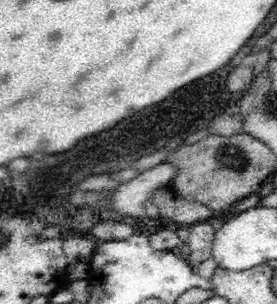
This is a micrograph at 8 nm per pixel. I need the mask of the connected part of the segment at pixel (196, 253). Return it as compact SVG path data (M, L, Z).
M194 222L186 228L190 230L190 238L186 242L190 246L190 256L186 258L186 262L190 268L196 268L198 264L212 258L212 244L214 244L218 224L216 222Z

